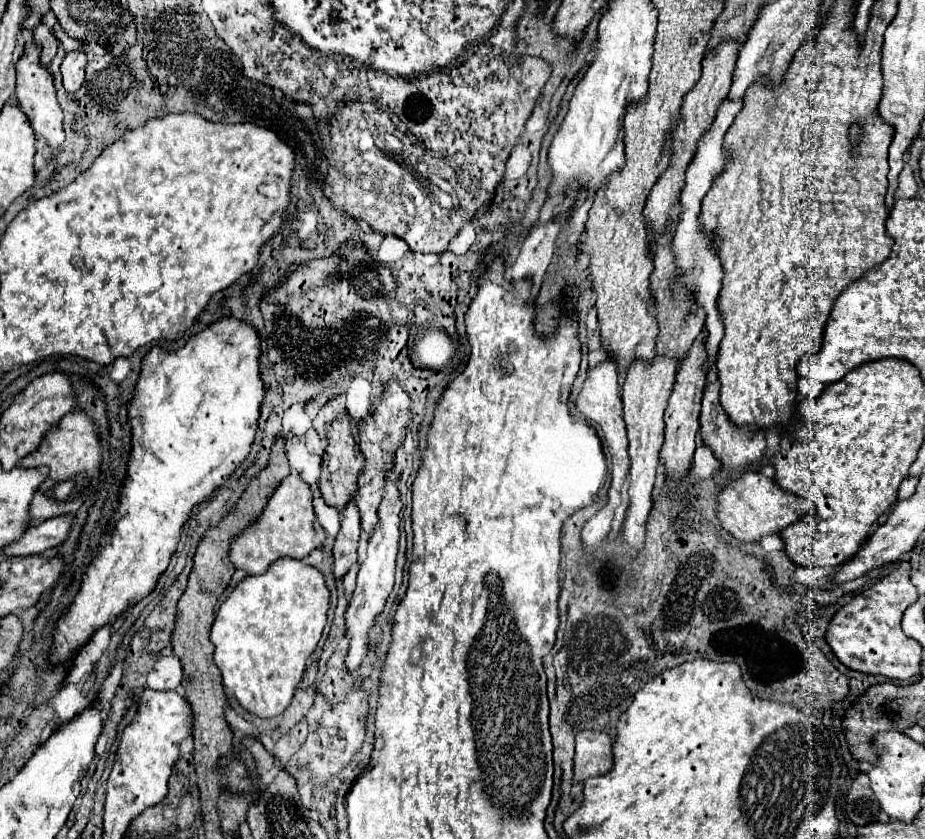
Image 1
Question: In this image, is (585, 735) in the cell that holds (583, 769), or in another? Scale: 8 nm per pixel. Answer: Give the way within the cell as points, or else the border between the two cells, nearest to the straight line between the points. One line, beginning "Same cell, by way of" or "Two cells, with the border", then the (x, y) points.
Same cell, by way of (581, 739)

